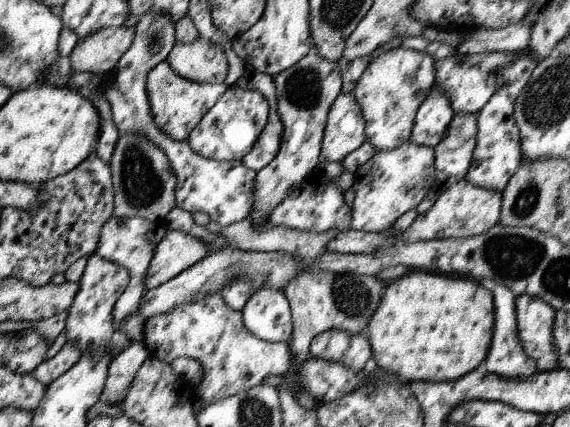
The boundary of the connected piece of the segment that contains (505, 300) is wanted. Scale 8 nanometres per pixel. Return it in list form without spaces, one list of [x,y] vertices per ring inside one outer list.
[[[483,279],[481,284],[490,290],[494,301],[494,335],[492,335],[492,343],[488,355],[486,355],[487,373],[490,375],[498,375],[508,379],[516,379],[519,377],[530,377],[538,372],[538,366],[534,359],[530,359],[526,353],[520,339],[518,339],[518,328],[516,319],[516,298],[515,293],[503,286],[496,280]]]

